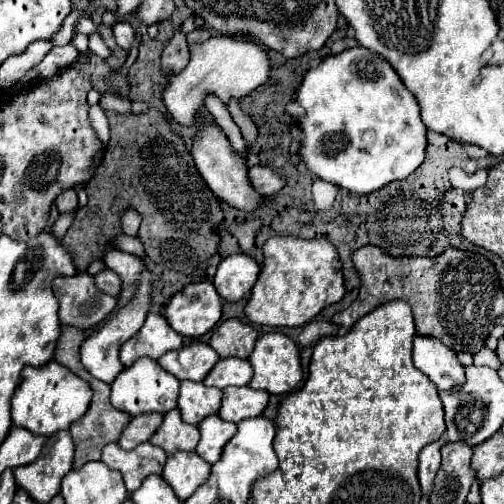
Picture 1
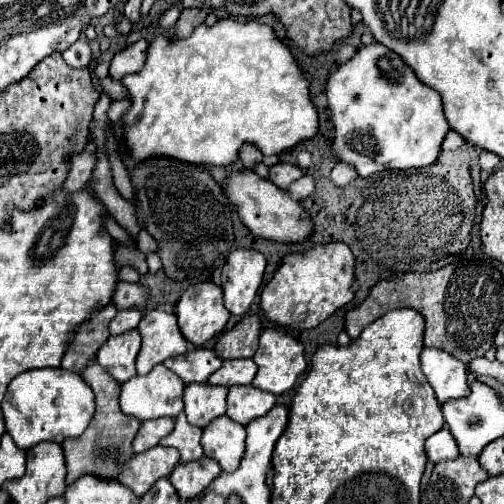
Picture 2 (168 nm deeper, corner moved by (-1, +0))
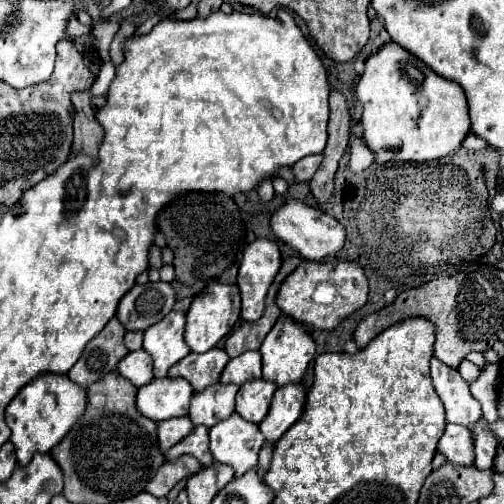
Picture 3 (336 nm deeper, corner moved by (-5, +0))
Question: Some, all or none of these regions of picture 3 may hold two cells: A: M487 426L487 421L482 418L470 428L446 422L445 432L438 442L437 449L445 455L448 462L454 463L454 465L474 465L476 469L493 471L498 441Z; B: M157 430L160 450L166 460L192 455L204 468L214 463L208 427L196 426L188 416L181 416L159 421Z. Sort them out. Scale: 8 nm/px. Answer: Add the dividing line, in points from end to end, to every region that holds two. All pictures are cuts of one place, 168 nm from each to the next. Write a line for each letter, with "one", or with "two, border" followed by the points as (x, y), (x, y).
A: two, border (470, 427), (473, 435), (474, 464)
B: two, border (196, 426), (189, 434), (164, 452)

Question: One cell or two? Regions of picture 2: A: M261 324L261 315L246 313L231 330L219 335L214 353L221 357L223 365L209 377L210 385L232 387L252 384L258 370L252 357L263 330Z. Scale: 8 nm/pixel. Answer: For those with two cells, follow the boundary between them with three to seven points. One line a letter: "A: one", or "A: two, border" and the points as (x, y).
A: two, border (251, 358), (241, 357), (223, 360)

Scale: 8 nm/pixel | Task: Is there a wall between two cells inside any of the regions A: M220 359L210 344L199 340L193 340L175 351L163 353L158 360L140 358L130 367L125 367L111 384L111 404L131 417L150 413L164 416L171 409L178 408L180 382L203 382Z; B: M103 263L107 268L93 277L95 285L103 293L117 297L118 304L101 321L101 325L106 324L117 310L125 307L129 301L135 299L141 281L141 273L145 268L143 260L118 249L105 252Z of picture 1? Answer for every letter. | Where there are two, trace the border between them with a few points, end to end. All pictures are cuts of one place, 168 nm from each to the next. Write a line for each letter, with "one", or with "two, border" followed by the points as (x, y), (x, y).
A: two, border (157, 360), (165, 370), (181, 381)
B: two, border (107, 268), (109, 267), (113, 270), (120, 278), (122, 289), (119, 292), (118, 298)

